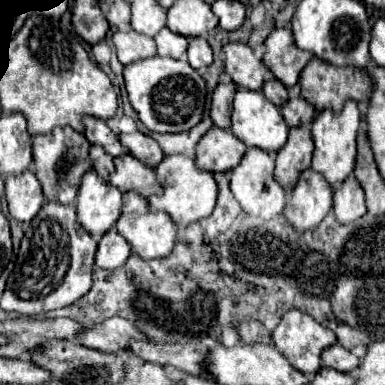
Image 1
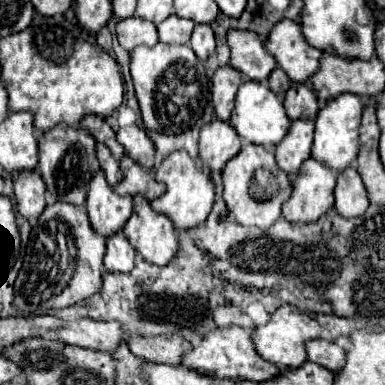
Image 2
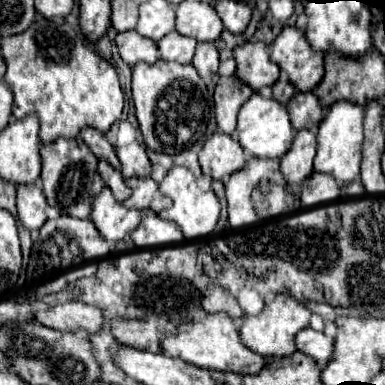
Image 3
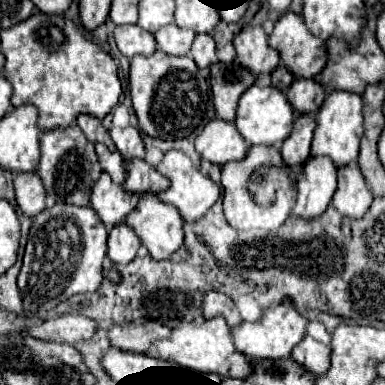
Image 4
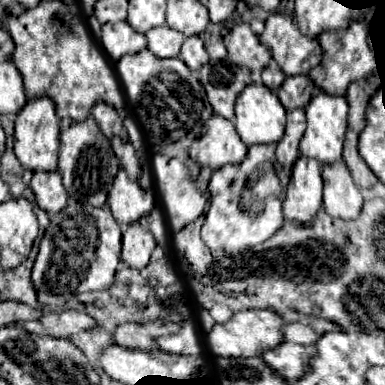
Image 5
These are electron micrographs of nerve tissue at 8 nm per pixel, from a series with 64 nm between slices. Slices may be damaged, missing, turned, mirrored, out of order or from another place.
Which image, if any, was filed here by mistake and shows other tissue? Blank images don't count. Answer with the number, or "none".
none

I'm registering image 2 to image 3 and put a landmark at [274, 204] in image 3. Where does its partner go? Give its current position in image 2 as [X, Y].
[271, 189]

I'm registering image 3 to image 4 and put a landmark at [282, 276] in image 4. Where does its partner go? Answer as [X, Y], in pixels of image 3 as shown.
[279, 263]

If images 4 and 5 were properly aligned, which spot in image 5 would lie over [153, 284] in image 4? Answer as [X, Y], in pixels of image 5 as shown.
[168, 287]

